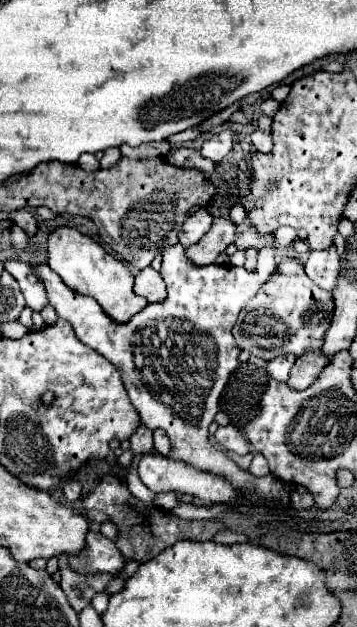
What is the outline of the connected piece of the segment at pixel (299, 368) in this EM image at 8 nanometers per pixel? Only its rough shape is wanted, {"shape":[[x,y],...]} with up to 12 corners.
{"shape":[[321,351],[295,361],[287,385],[307,389],[327,367]]}

